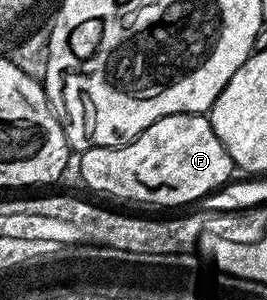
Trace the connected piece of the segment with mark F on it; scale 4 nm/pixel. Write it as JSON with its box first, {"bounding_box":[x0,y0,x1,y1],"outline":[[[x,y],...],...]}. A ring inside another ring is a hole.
{"bounding_box":[78,113,235,205],"outline":[[[177,113],[156,119],[136,139],[116,147],[81,150],[78,173],[94,193],[143,201],[146,205],[190,205],[222,188],[235,176],[234,161],[216,135],[209,116]]]}

